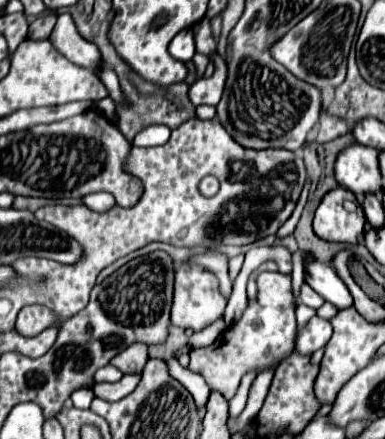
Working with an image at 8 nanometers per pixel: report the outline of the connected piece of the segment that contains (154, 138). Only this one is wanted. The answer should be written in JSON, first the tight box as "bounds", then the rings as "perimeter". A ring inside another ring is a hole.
{"bounds":[133,125,171,147],"perimeter":[[[149,125],[141,133],[137,133],[133,145],[137,147],[153,147],[153,145],[163,145],[171,135],[171,129],[165,125]]]}

